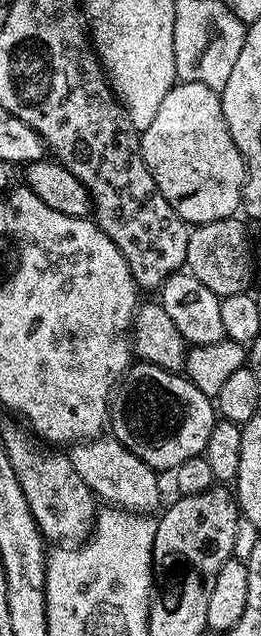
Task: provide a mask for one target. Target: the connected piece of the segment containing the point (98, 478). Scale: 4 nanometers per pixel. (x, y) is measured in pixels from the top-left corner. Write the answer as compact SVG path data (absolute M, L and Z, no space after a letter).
M100 437L77 443L70 448L69 458L81 481L85 481L85 485L89 485L92 493L104 504L122 507L125 511L154 512L159 503L160 476L149 464L141 461L137 453L125 449L121 441L114 437Z

